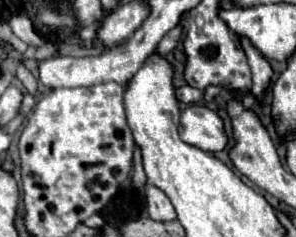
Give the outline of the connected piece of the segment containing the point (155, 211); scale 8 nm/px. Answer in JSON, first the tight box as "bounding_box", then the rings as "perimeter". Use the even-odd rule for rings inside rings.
{"bounding_box":[143,183,175,221],"perimeter":[[[147,183],[143,187],[143,193],[145,193],[145,203],[147,203],[151,219],[155,219],[155,221],[173,221],[175,219],[175,209],[173,209],[169,197],[159,187]]]}

